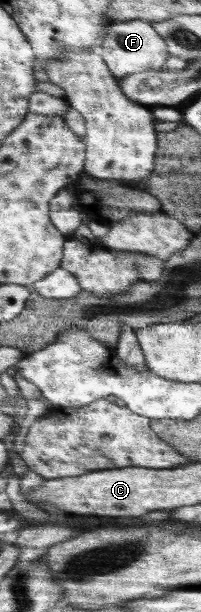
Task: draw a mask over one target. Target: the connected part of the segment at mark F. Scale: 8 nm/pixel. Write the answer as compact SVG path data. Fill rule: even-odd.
M142 19L110 22L99 47L108 70L118 79L148 69L163 70L164 62L170 55L166 50L166 41L154 31L152 23Z

